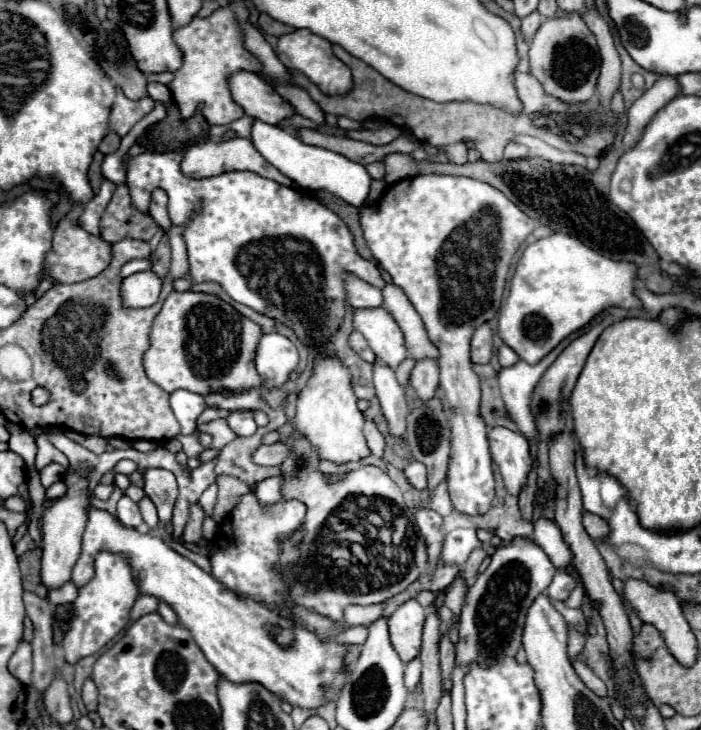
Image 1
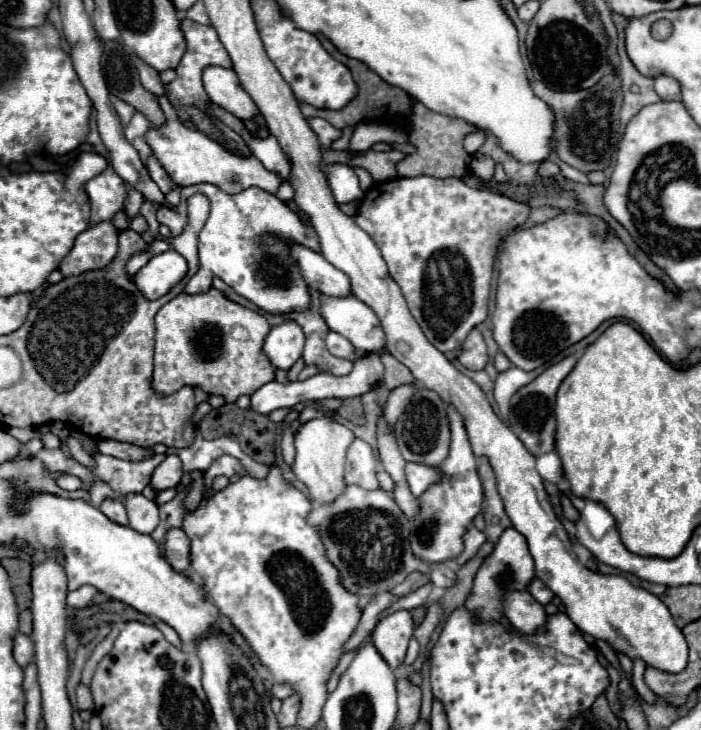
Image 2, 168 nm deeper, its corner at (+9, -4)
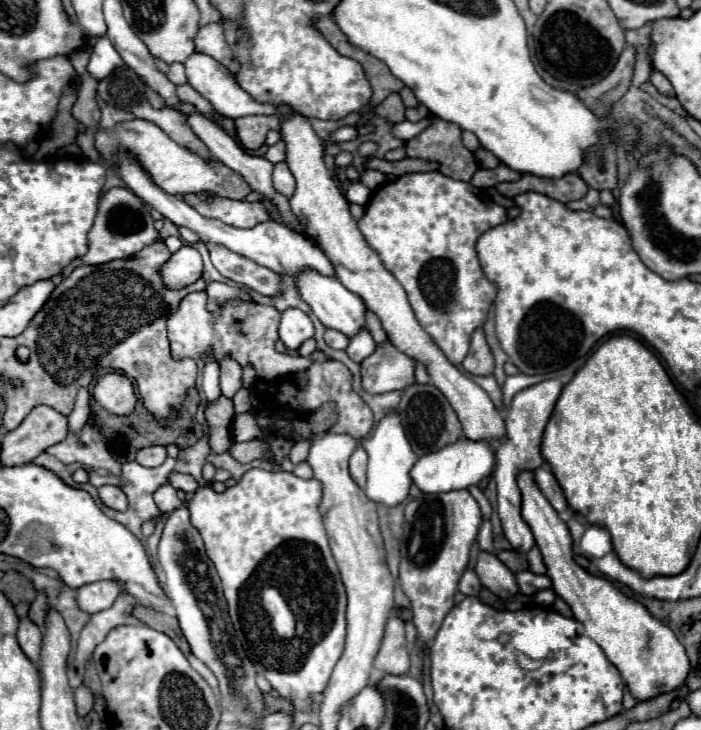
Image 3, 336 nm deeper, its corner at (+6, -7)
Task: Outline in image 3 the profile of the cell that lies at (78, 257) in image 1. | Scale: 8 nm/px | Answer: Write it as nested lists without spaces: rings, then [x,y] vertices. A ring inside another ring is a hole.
[[[112,187],[100,197],[94,227],[88,233],[88,253],[82,257],[82,261],[86,265],[100,265],[100,263],[108,263],[114,259],[132,257],[146,245],[160,241],[160,239],[162,237],[154,229],[154,219],[150,217],[146,203],[134,191],[126,187]]]

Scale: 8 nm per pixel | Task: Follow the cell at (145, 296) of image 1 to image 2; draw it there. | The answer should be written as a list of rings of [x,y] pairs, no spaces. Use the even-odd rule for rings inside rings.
[[[175,250],[153,256],[135,276],[133,282],[147,300],[167,294],[187,274],[187,262]]]

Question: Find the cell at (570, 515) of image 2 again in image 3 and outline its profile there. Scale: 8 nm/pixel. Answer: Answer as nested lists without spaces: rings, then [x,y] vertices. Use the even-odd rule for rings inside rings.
[[[544,467],[534,469],[534,483],[538,485],[538,489],[544,493],[544,497],[550,501],[550,505],[556,511],[566,511],[568,509],[566,499],[564,499],[564,493],[562,493],[556,477],[552,475],[552,471],[548,471]]]

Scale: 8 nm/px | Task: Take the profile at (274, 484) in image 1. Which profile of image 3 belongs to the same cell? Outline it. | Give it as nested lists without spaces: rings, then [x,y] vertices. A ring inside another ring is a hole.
[[[356,447],[356,451],[350,457],[350,475],[358,487],[366,485],[366,461],[368,457],[366,457],[364,447]]]

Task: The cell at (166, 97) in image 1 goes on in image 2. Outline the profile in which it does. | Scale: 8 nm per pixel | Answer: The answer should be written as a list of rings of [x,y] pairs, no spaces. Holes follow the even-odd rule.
[[[157,96],[157,102],[161,106],[163,114],[167,116],[167,126],[149,130],[147,144],[153,148],[153,154],[163,164],[163,168],[167,170],[167,174],[171,176],[171,180],[175,184],[191,186],[191,184],[209,182],[209,184],[219,186],[227,194],[237,194],[249,186],[259,186],[271,194],[277,192],[281,178],[277,174],[271,174],[269,170],[263,170],[263,164],[257,158],[239,156],[239,154],[227,150],[225,146],[221,146],[219,142],[211,140],[207,134],[183,126],[181,118],[175,114],[175,108],[171,106],[171,102],[165,96]]]

